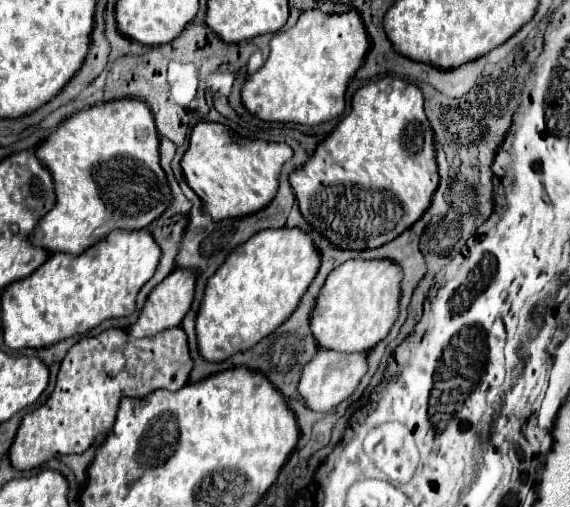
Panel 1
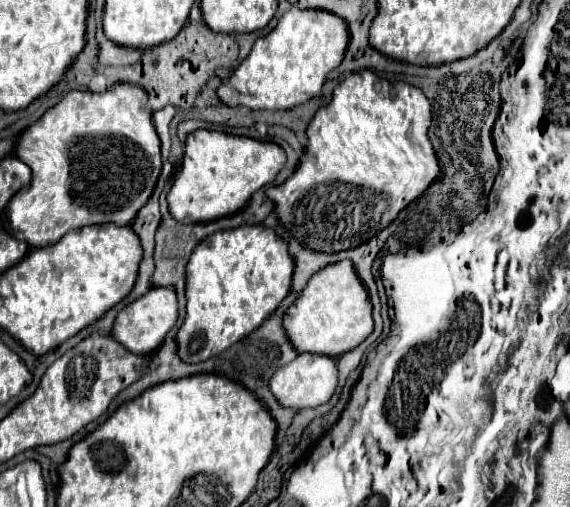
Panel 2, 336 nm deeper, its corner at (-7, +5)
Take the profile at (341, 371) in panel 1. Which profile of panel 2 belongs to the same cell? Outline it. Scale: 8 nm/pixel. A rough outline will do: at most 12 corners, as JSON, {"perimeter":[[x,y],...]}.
{"perimeter":[[299,354],[269,388],[295,410],[329,402],[335,358]]}

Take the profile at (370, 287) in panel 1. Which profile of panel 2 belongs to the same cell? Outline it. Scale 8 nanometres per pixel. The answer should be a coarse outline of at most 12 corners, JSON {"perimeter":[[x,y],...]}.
{"perimeter":[[353,264],[313,274],[283,328],[299,352],[337,358],[373,332]]}

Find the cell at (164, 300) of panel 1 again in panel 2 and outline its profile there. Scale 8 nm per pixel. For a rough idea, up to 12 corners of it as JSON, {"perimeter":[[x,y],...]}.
{"perimeter":[[153,286],[117,314],[113,338],[151,354],[175,326],[175,290]]}

